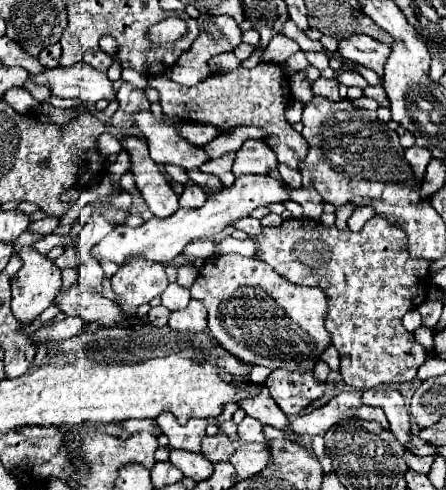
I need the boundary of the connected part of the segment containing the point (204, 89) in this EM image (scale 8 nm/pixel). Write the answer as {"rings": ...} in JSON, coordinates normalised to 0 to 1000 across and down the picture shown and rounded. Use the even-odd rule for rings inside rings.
{"rings":[[[578,129],[570,141],[538,137],[516,149],[471,153],[462,165],[435,178],[399,173],[368,153],[336,157],[332,173],[359,190],[363,231],[377,243],[413,243],[413,247],[475,255],[498,271],[543,255],[570,255],[601,267],[596,292],[619,312],[628,333],[655,345],[673,345],[673,333],[686,324],[686,312],[691,312],[686,284],[655,263],[655,255],[641,247],[641,235],[637,235],[641,214],[650,206],[650,182],[646,182],[646,153],[623,133]]]}

